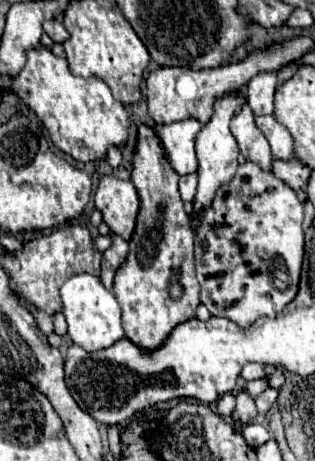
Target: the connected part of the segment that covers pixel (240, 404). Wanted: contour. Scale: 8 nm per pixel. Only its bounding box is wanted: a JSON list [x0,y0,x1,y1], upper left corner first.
[233,390,257,428]

